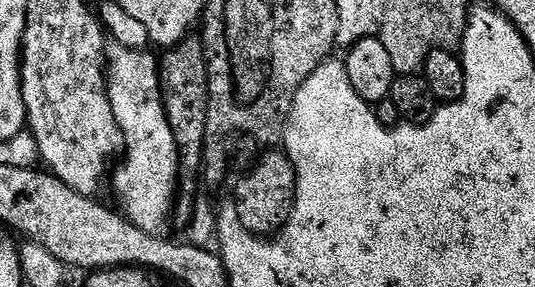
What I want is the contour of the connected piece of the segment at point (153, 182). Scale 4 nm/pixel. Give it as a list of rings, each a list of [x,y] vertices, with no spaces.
[[[109,46],[106,51],[106,78],[108,101],[120,132],[124,134],[124,152],[119,160],[120,168],[111,176],[112,187],[118,198],[124,202],[123,214],[138,229],[151,235],[160,235],[172,215],[172,198],[176,195],[176,175],[181,174],[180,150],[176,147],[170,121],[166,117],[164,98],[160,96],[160,69],[157,56],[148,55],[147,50],[135,51],[125,47]]]

